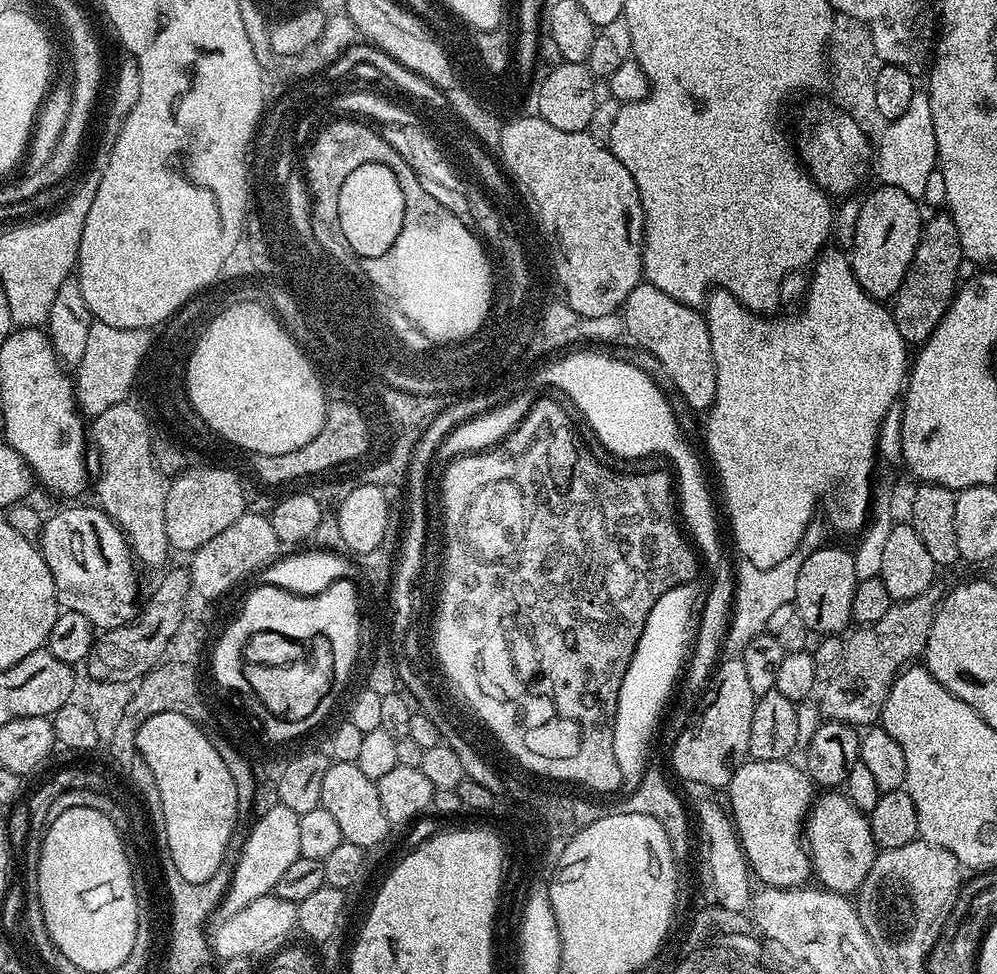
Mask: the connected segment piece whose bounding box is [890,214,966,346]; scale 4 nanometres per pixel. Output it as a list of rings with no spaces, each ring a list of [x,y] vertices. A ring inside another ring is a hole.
[[[943,215],[923,225],[916,253],[906,270],[906,278],[902,278],[902,286],[898,286],[896,295],[890,300],[894,326],[898,326],[898,334],[902,334],[908,346],[927,342],[958,291],[956,279],[960,276],[960,263],[965,263],[966,257],[960,245],[956,223],[951,215]]]

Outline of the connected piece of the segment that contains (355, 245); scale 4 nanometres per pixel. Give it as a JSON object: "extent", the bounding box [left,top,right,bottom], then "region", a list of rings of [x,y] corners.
{"extent":[338,164,403,257],"region":[[[363,164],[342,182],[342,190],[338,194],[338,218],[342,226],[344,242],[352,247],[359,257],[374,257],[386,254],[394,246],[395,240],[402,230],[403,224],[403,192],[399,186],[398,178],[385,164]]]}

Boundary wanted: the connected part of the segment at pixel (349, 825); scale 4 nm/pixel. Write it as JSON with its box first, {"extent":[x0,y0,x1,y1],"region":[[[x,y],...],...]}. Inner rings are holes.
{"extent":[318,762,390,850],"region":[[[332,762],[325,767],[318,785],[320,807],[338,824],[341,837],[349,844],[371,850],[388,836],[390,825],[378,798],[375,781],[371,780],[355,763]]]}

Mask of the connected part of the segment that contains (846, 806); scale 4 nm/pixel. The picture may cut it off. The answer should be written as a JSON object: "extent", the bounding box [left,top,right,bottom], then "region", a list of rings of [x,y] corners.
{"extent":[806,790,878,894],"region":[[[828,790],[813,803],[806,817],[806,847],[815,872],[825,889],[836,894],[855,893],[872,869],[878,849],[872,840],[872,831],[865,813],[859,812],[848,801],[847,795]]]}

